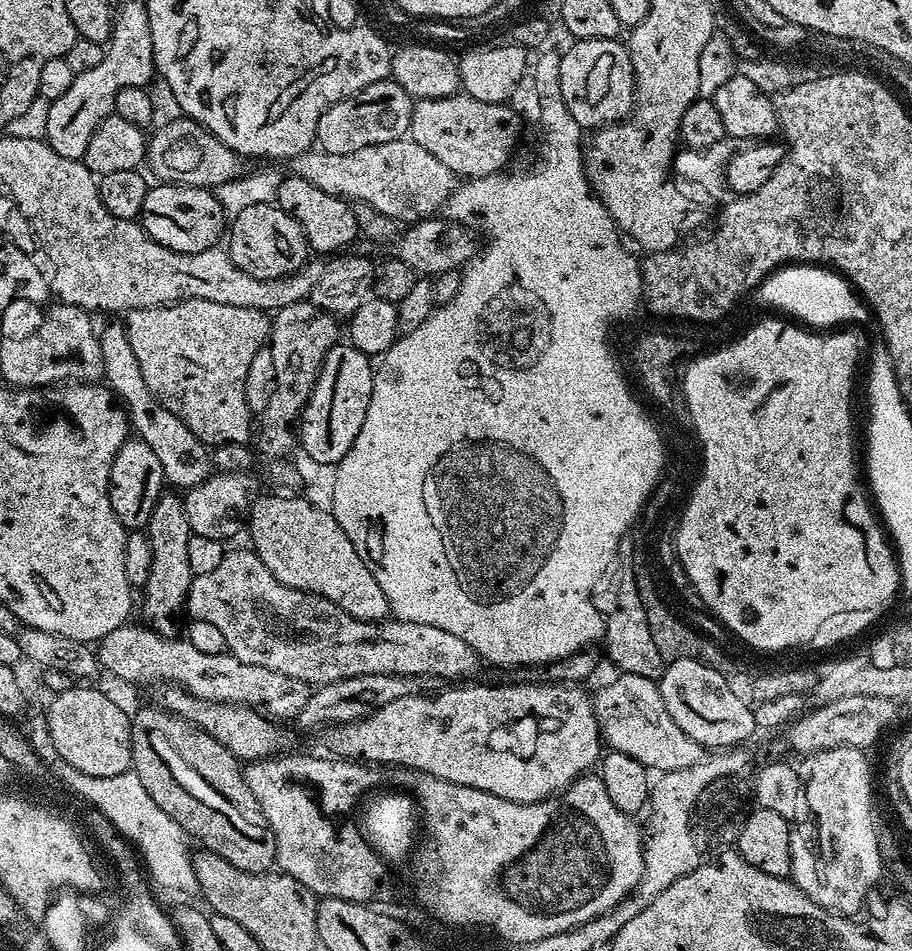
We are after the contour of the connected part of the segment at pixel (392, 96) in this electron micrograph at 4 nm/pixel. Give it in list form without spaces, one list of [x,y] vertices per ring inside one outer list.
[[[389,78],[379,80],[354,95],[334,102],[318,118],[316,144],[319,151],[330,154],[354,154],[362,146],[378,146],[382,142],[394,142],[409,135],[414,98],[402,90],[402,86]]]

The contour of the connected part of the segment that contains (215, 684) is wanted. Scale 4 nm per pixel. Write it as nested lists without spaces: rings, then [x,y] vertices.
[[[123,624],[118,630],[106,634],[98,644],[98,660],[103,669],[118,678],[124,678],[130,684],[160,686],[167,682],[169,685],[179,685],[200,699],[213,700],[215,703],[245,704],[260,710],[264,686],[280,686],[280,680],[286,680],[286,674],[267,670],[263,666],[252,666],[228,652],[205,654],[190,646],[187,638],[176,640],[175,635],[164,636],[150,627],[137,624]]]

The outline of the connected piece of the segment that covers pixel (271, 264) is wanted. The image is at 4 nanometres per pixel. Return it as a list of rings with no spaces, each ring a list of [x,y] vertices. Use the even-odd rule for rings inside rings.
[[[275,202],[248,206],[233,215],[226,232],[226,251],[234,266],[246,270],[246,274],[254,274],[254,278],[262,279],[294,274],[310,259],[308,239],[302,226]]]

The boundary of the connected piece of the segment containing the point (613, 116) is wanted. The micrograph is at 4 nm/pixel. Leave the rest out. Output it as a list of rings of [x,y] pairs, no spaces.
[[[577,39],[560,57],[562,98],[581,129],[595,130],[632,115],[636,102],[636,79],[627,47],[619,39]]]

